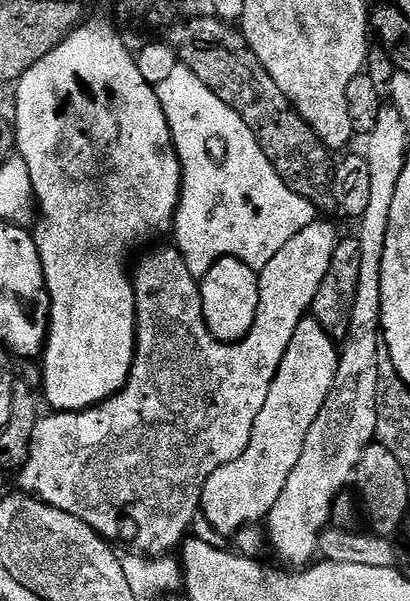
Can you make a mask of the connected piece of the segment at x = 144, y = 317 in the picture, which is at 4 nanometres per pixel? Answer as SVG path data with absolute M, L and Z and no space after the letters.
M315 221L312 225L300 229L300 233L296 233L296 237L292 237L292 241L288 241L288 245L284 245L284 249L280 249L280 253L276 253L276 257L272 257L268 265L260 268L258 277L260 305L256 313L256 321L249 335L241 343L219 343L211 340L210 330L206 327L202 312L202 292L198 289L190 291L190 282L195 282L196 277L188 269L177 246L158 247L155 251L148 252L139 261L138 271L136 263L136 270L132 275L138 334L134 345L134 364L130 376L126 378L126 386L116 392L112 398L105 399L97 407L89 407L87 411L59 411L50 413L47 419L46 416L39 418L36 429L32 433L30 457L17 476L18 483L22 486L19 488L25 489L34 498L47 503L49 507L55 507L64 513L72 513L72 517L84 521L84 525L91 527L111 544L131 543L134 546L131 548L143 557L166 557L177 552L187 538L186 530L193 525L194 518L196 520L199 518L202 490L208 477L212 477L216 469L228 465L228 461L239 459L244 449L248 449L248 441L252 437L252 425L256 425L256 417L260 417L260 409L264 409L264 401L268 401L268 389L272 389L272 381L280 369L280 361L284 361L284 353L288 353L288 341L292 341L292 333L296 333L296 325L300 325L300 321L307 318L308 312L313 308L316 293L320 293L320 285L328 273L328 265L332 265L332 253L336 253L339 238L340 232L332 224Z

